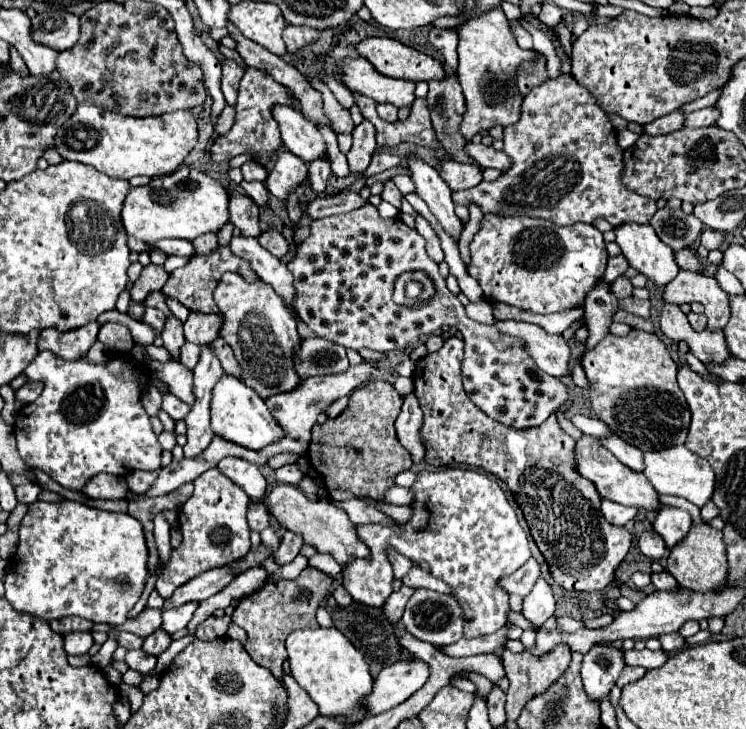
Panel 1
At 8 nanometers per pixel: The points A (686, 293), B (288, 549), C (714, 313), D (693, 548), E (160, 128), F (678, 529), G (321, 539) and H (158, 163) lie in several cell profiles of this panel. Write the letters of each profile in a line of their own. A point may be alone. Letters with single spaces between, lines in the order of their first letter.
A C
B
D
E H
F
G

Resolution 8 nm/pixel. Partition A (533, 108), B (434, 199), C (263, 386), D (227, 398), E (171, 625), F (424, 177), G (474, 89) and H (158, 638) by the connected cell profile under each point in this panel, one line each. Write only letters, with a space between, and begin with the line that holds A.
A
B F
C
D
E
G
H

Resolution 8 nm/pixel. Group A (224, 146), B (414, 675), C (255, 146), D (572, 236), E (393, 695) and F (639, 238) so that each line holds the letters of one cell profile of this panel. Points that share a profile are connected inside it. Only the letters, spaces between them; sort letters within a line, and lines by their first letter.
A C
B E
D
F

